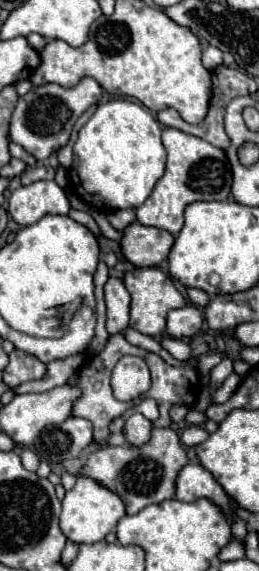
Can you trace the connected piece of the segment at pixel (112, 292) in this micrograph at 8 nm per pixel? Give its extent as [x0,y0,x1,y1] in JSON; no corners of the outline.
[105,279,129,335]

